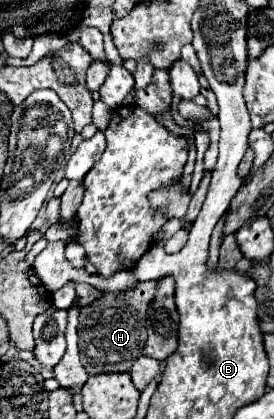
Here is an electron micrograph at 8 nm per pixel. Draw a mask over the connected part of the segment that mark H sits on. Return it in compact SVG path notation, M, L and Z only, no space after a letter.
M157 281L139 283L131 291L105 293L105 297L87 305L79 313L79 355L89 375L129 373L131 365L143 355L147 341L147 309L155 299Z

